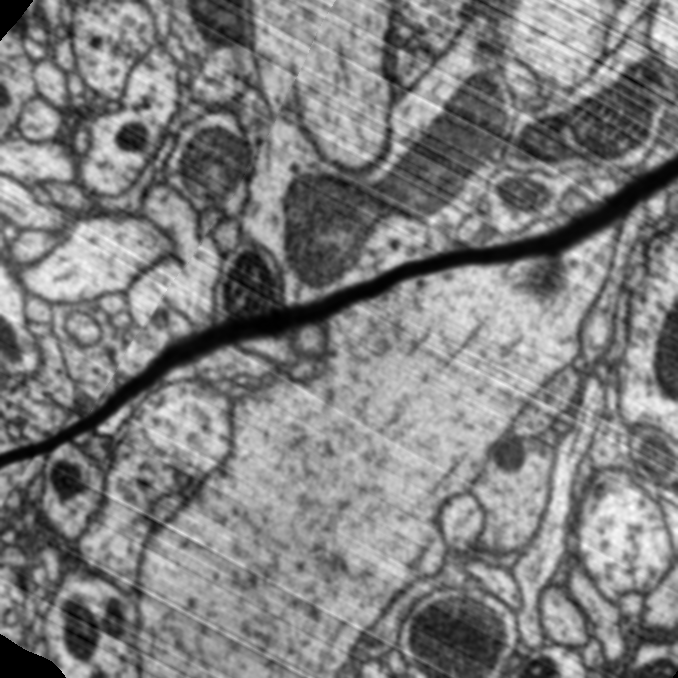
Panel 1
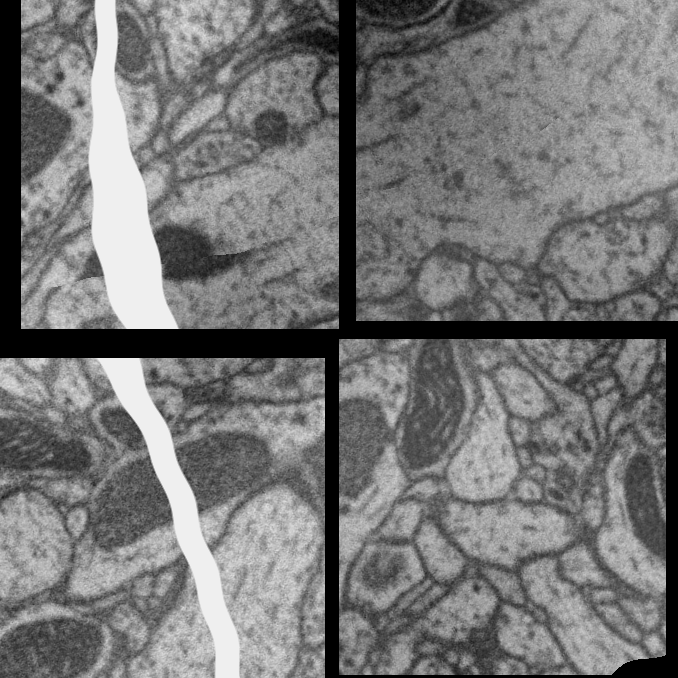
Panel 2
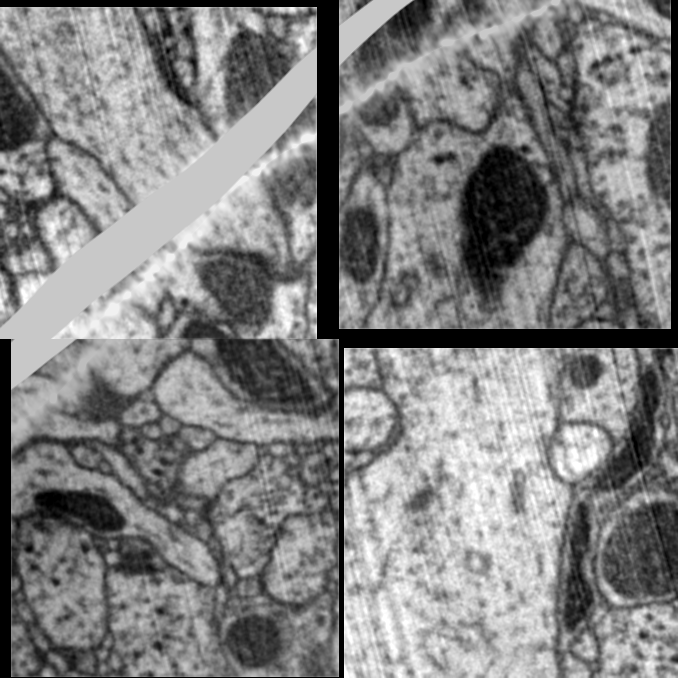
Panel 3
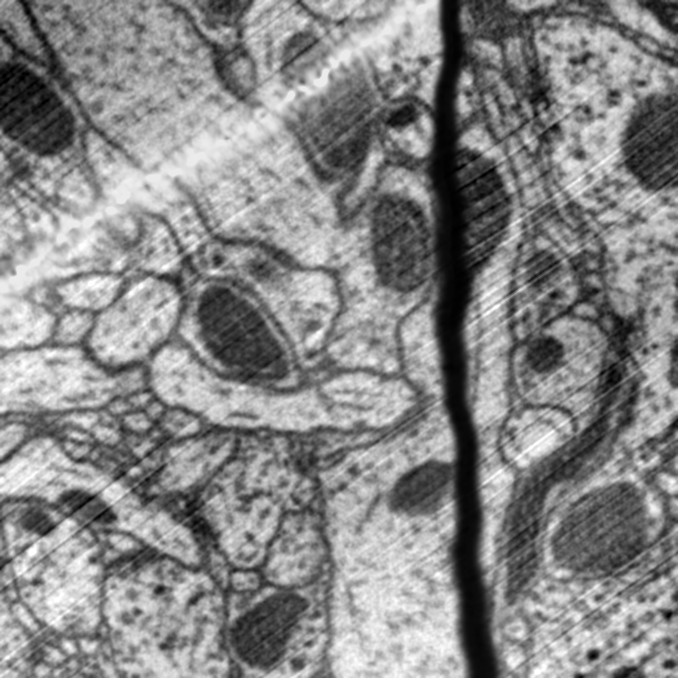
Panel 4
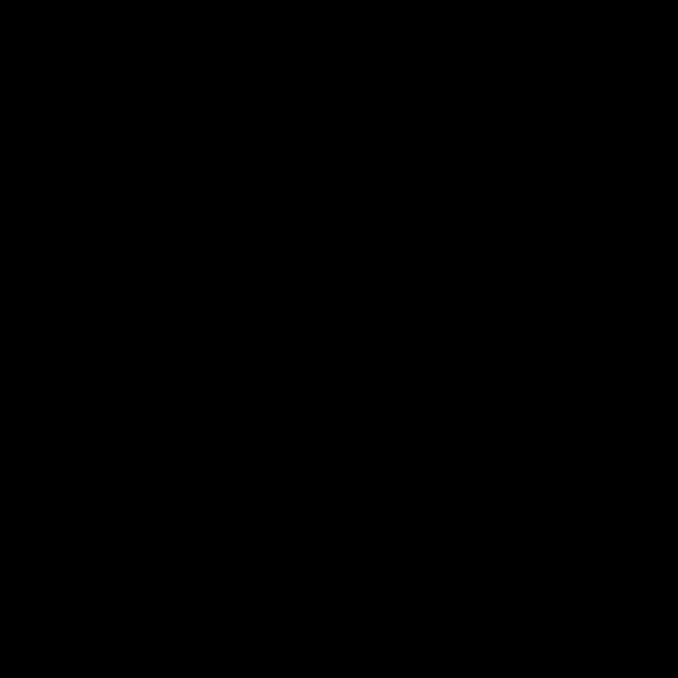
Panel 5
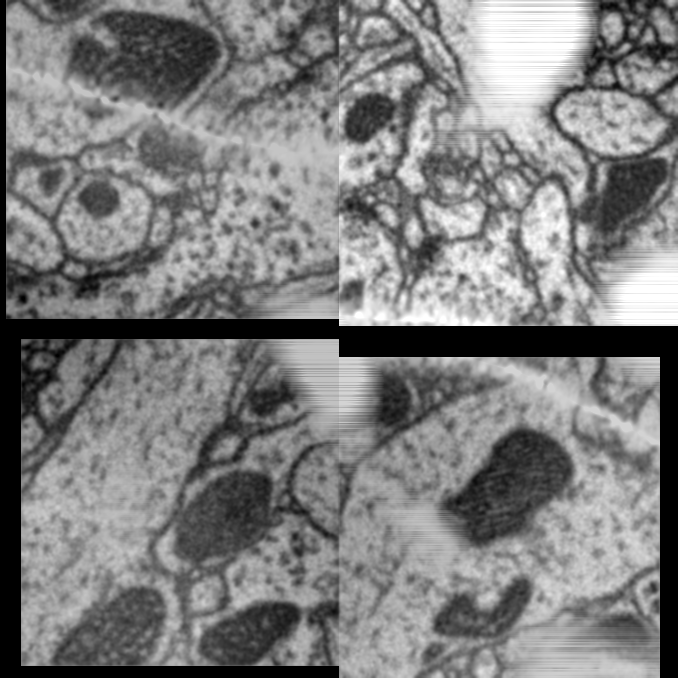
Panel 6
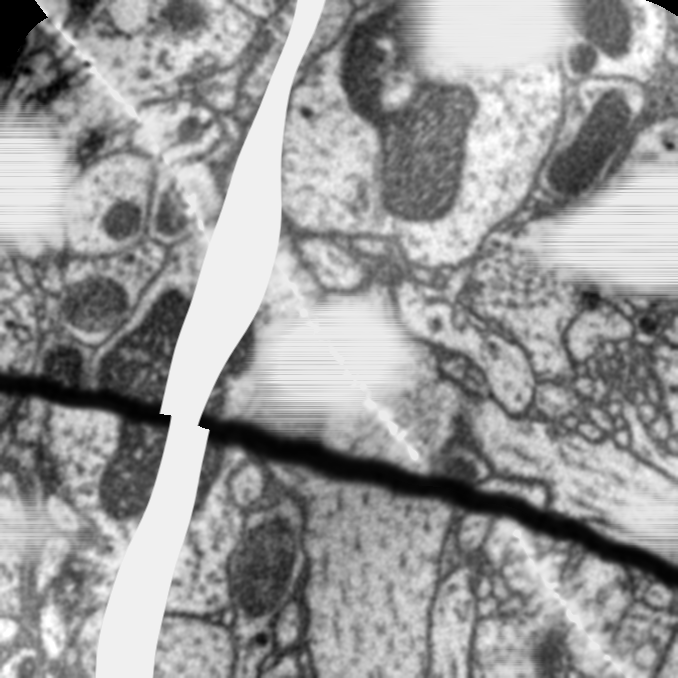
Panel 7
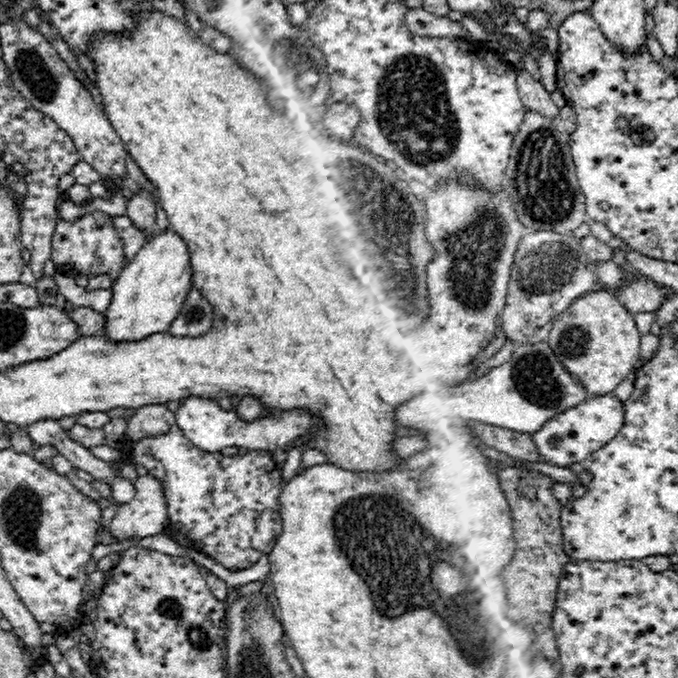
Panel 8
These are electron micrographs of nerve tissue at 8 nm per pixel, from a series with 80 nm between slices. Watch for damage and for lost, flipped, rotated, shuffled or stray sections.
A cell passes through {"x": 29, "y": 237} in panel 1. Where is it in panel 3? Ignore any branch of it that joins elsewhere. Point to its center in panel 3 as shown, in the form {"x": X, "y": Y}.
{"x": 50, "y": 424}

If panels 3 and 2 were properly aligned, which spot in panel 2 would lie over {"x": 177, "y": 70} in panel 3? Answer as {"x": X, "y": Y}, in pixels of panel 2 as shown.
{"x": 159, "y": 590}

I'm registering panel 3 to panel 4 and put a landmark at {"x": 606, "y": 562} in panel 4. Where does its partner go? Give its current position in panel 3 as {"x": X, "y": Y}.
{"x": 658, "y": 583}

